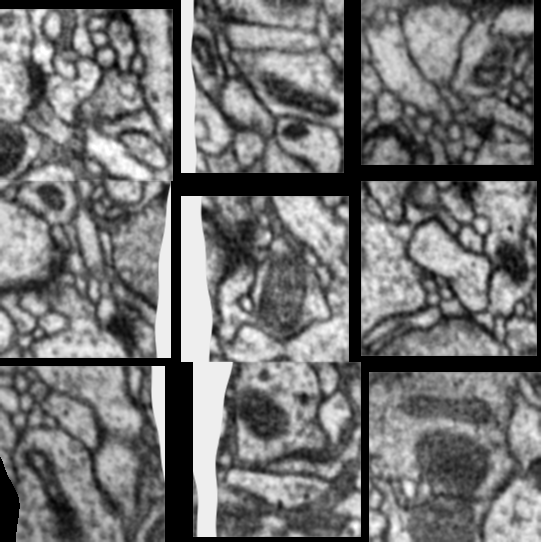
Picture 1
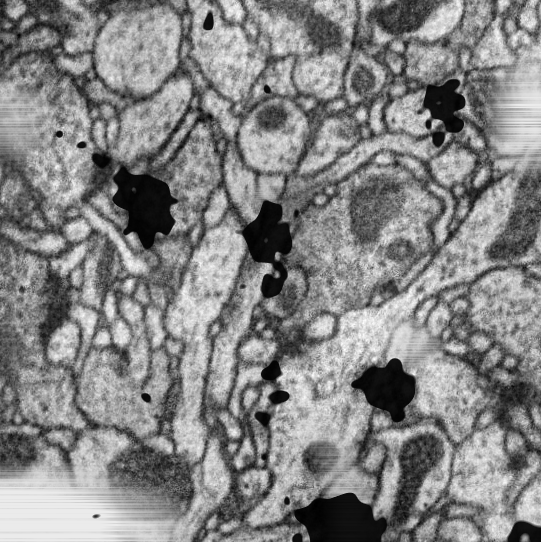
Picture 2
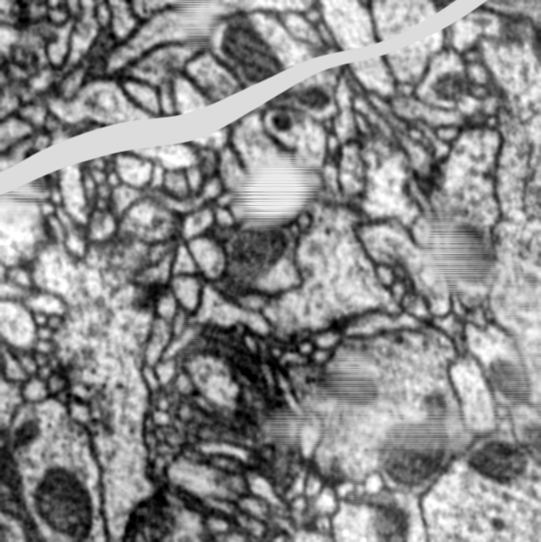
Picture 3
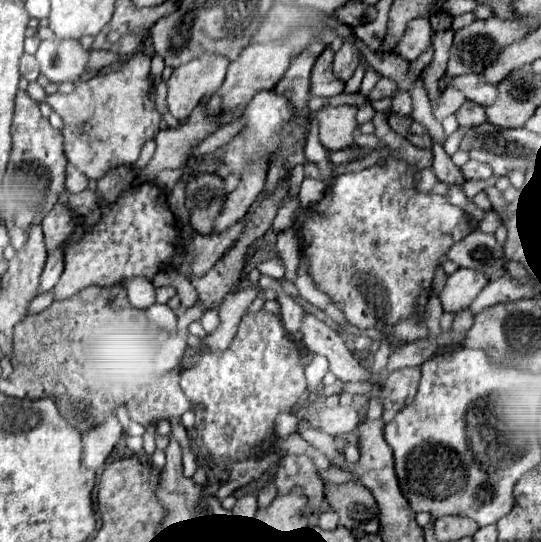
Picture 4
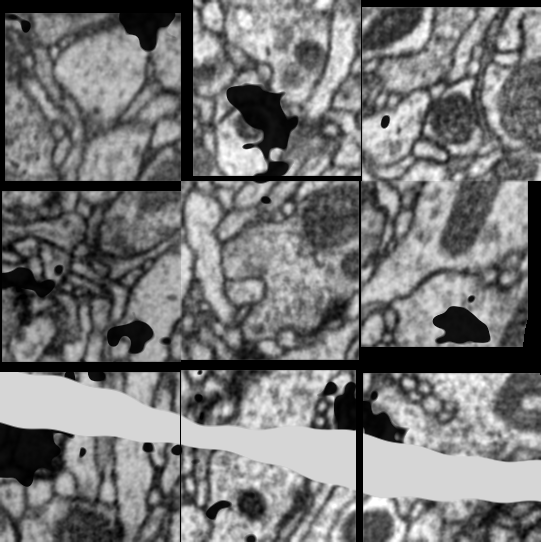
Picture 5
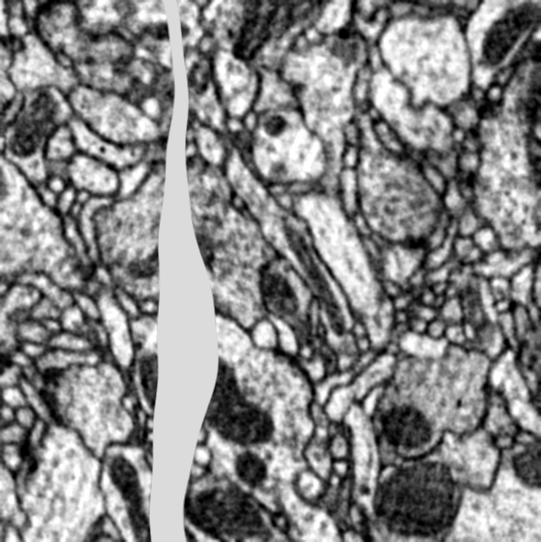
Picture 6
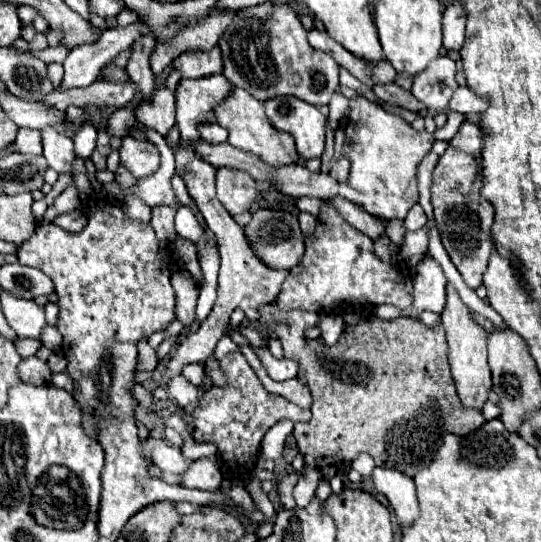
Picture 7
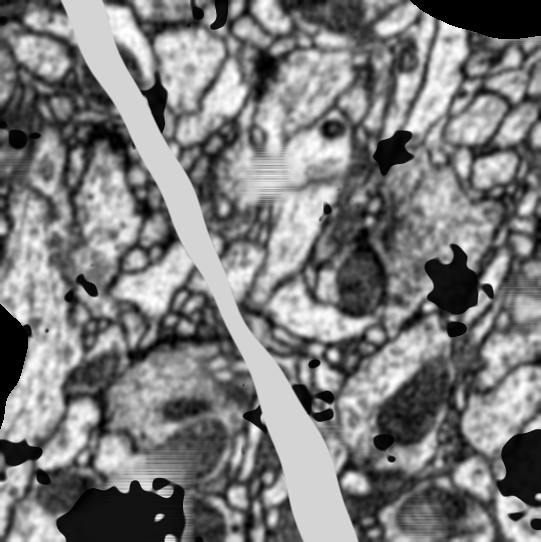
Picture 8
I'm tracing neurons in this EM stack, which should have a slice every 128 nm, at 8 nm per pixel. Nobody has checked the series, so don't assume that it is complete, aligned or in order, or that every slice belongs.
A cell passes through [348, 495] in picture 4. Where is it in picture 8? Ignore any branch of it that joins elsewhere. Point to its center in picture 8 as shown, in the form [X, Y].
[434, 509]

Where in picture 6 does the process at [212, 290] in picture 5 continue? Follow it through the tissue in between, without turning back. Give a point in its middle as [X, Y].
[322, 76]

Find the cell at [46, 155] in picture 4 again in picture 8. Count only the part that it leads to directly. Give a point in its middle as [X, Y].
[104, 205]

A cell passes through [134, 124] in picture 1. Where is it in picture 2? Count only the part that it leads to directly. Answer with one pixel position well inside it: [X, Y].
[491, 52]

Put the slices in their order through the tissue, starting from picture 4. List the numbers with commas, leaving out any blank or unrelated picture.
4, 7, 3, 1, 8, 6, 2, 5

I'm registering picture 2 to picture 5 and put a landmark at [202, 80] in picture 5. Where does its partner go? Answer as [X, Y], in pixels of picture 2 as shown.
[228, 73]

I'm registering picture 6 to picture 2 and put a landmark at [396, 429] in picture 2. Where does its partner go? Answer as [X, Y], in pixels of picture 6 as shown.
[137, 441]

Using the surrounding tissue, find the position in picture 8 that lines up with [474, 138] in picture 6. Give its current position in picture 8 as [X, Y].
[129, 159]

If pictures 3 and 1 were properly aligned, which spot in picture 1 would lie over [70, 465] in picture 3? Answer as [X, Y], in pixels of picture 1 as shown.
[75, 492]

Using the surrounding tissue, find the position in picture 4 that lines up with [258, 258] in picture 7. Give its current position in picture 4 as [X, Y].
[235, 224]

